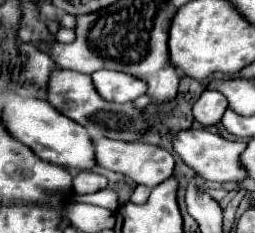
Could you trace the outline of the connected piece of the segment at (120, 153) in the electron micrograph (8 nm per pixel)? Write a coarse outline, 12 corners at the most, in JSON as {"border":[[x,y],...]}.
{"border":[[93,138],[99,166],[157,186],[173,156],[153,144]]}

